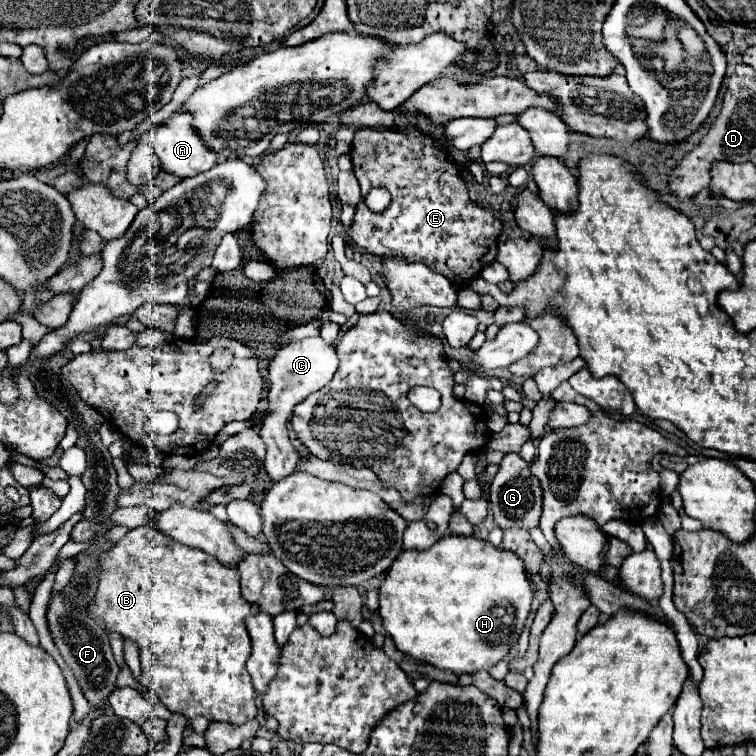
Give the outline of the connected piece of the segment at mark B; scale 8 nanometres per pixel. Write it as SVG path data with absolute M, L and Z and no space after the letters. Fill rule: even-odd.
M150 525L136 527L136 529L128 531L118 541L118 545L114 545L112 549L100 553L98 567L100 567L98 589L96 589L94 601L88 607L88 613L90 613L92 619L96 619L100 625L104 625L106 631L120 633L120 635L124 635L126 639L130 639L130 641L134 641L138 645L140 657L142 657L142 685L150 687L170 711L182 711L188 719L206 717L210 721L226 721L226 723L232 723L232 725L242 725L242 723L246 723L246 721L256 717L256 703L254 703L256 691L252 685L251 677L246 671L246 659L250 655L250 637L248 637L248 631L244 627L244 617L256 613L258 607L250 605L250 603L246 603L242 599L242 595L240 595L240 579L238 579L238 575L236 575L236 571L232 567L222 565L214 555L208 555L202 549L176 543L172 537L168 537L168 535L160 533L160 531L154 531Z

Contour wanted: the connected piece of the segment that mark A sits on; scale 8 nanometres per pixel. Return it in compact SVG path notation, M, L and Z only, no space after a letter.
M176 111L168 121L160 123L154 129L154 151L162 163L162 169L182 179L208 171L218 161L218 153L206 145L202 135L192 127L192 121L194 121L194 115L190 111Z

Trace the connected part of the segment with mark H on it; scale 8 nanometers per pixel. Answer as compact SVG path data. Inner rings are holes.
M446 535L430 549L402 551L380 585L378 613L384 629L390 633L402 653L416 661L424 661L438 669L448 669L460 675L490 669L510 653L526 623L534 615L532 599L534 587L530 585L524 561L516 553L494 547L492 543L472 535Z

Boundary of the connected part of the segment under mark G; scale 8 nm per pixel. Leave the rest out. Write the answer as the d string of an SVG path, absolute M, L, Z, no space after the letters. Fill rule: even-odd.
M520 453L504 455L500 469L494 477L494 483L490 487L490 505L492 505L494 521L500 529L522 527L530 531L538 527L542 515L542 485L540 479L530 471L530 463L524 461Z

